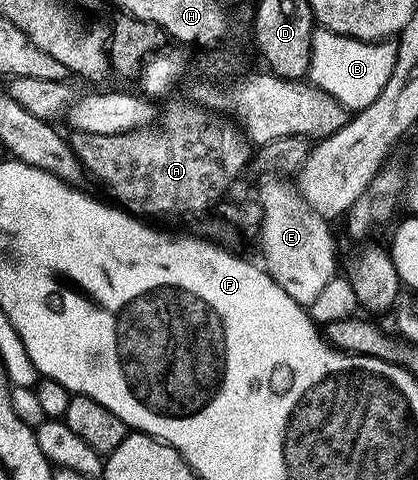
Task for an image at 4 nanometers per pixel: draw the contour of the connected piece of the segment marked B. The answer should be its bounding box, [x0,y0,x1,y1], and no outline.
[310,28,397,108]

